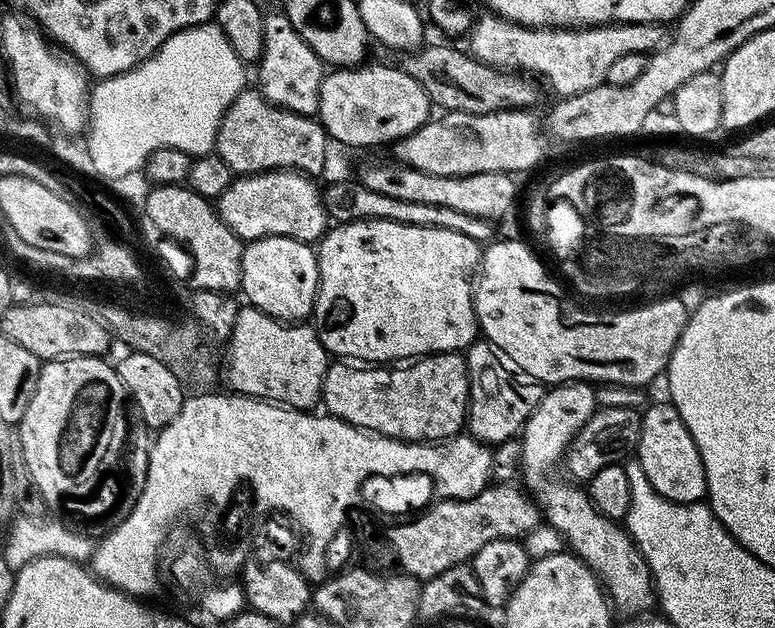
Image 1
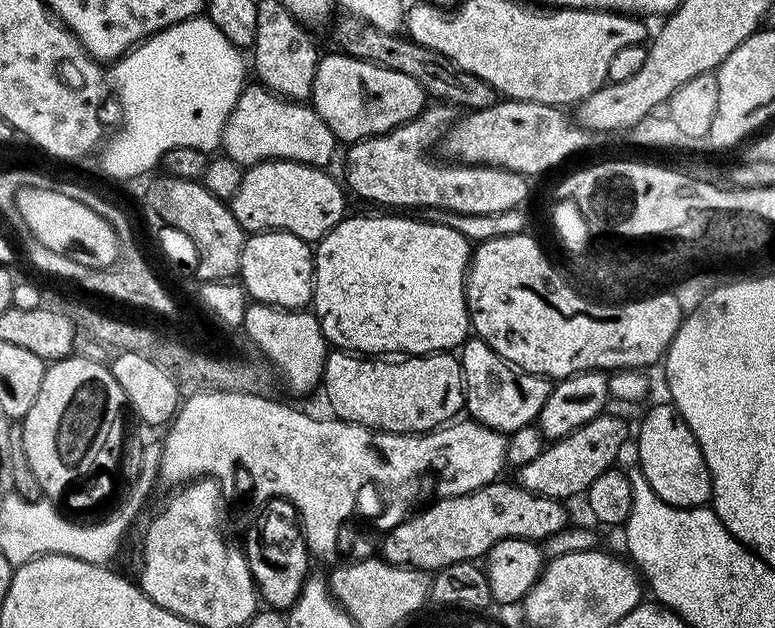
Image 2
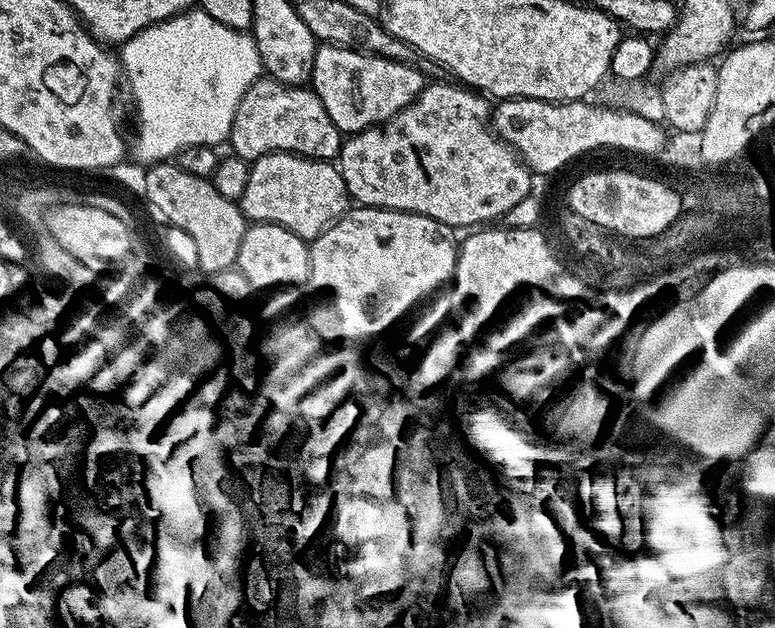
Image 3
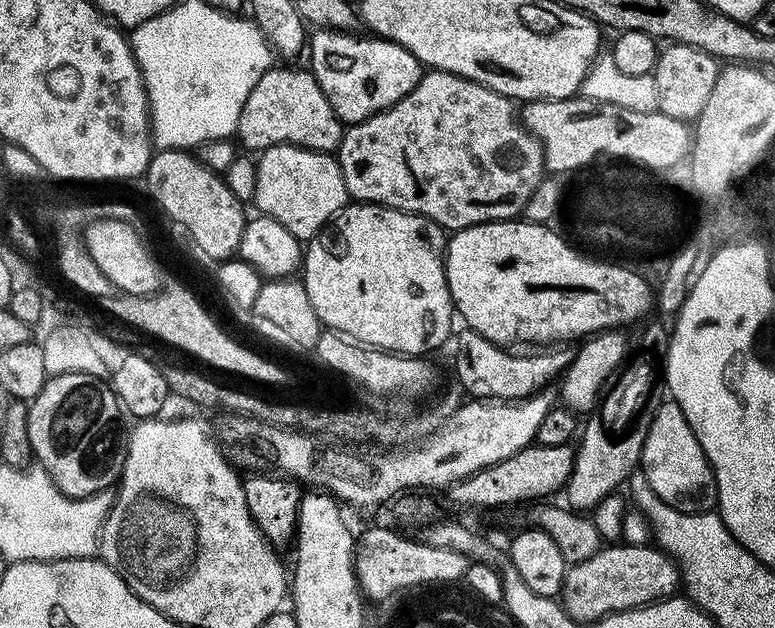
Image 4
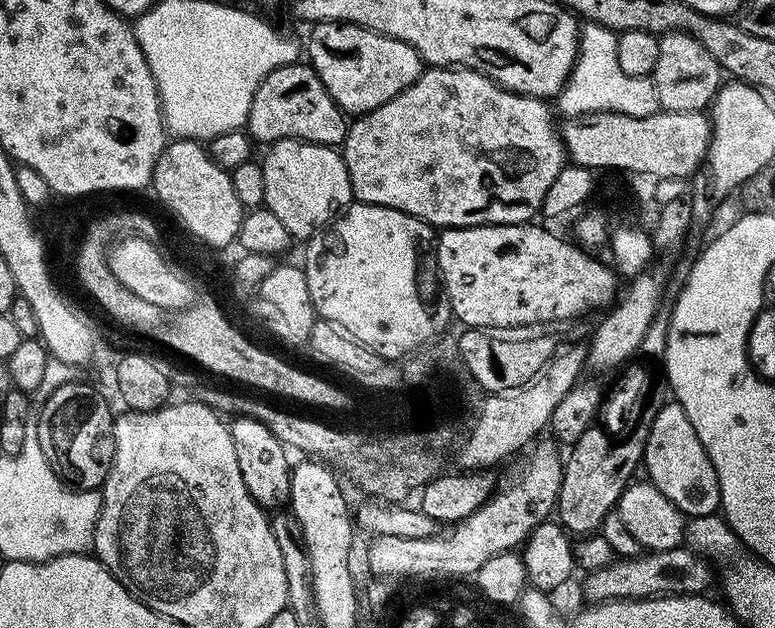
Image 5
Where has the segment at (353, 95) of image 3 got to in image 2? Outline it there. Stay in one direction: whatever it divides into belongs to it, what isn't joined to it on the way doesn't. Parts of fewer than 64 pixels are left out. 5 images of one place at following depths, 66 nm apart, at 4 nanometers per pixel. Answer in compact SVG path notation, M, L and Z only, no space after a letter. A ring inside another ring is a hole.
M333 50L329 56L324 54L320 57L310 103L326 126L330 126L337 141L355 142L367 136L381 136L383 132L413 120L426 107L426 93L418 82L414 82L414 78L410 78L410 74L386 70L386 66L371 64Z

